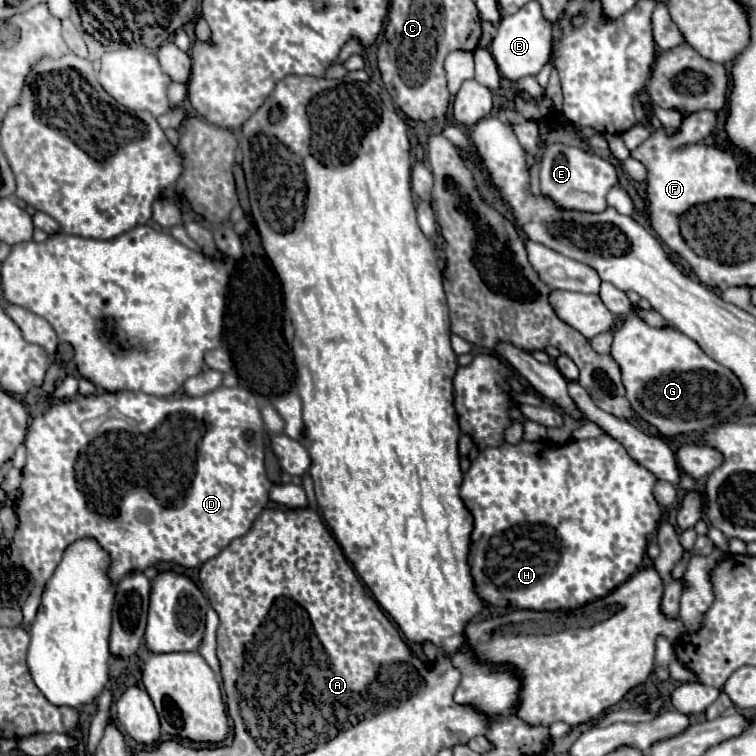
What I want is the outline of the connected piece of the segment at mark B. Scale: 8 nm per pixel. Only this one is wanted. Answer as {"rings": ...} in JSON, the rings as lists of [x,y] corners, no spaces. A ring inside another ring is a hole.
{"rings":[[[528,2],[512,16],[502,16],[498,34],[490,44],[490,54],[494,56],[498,70],[510,82],[518,82],[524,76],[536,76],[550,58],[552,48],[552,28],[542,18],[542,10],[536,2]]]}

